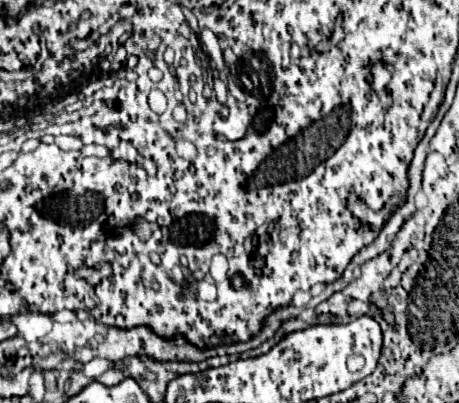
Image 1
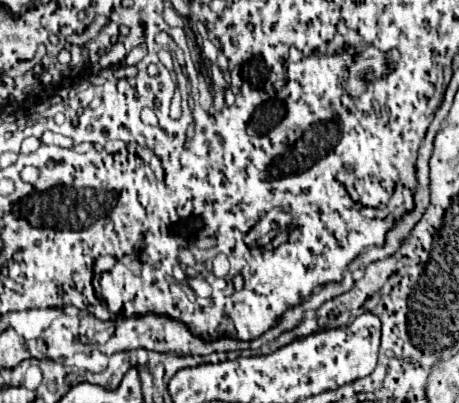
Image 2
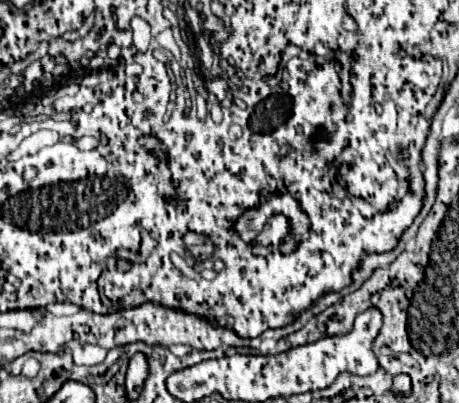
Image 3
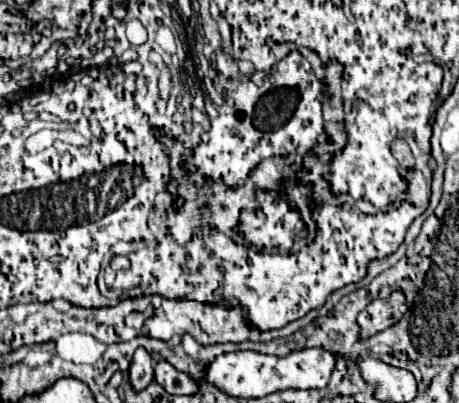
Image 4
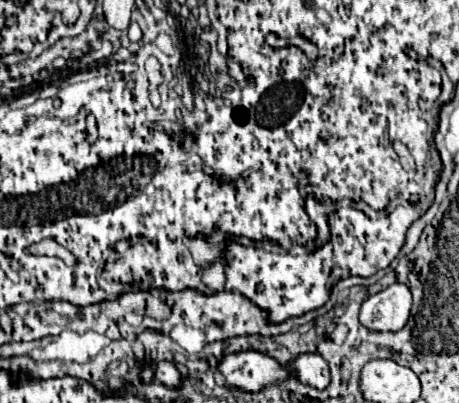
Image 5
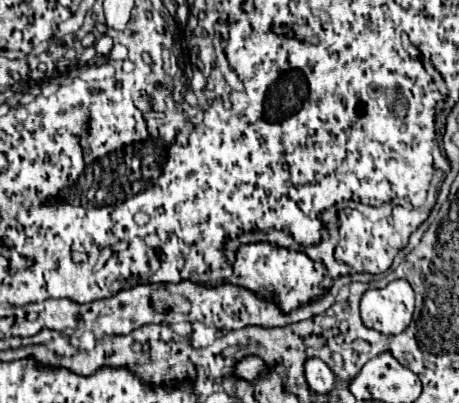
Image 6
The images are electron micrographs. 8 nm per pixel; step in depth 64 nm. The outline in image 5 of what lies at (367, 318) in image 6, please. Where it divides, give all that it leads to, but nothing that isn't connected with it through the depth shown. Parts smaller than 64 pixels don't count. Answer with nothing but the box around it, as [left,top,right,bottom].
[360,284,412,332]

